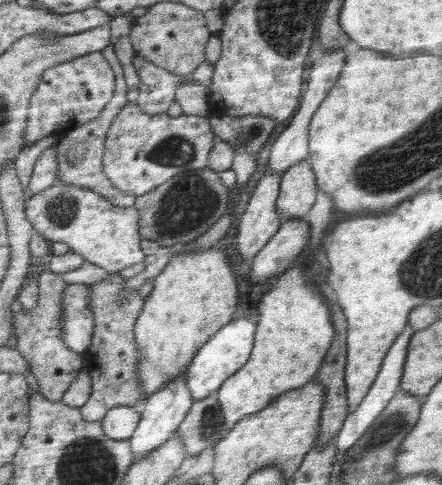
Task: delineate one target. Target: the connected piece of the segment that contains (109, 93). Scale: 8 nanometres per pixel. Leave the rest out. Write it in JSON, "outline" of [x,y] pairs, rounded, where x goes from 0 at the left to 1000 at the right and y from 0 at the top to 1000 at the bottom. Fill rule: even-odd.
{"outline":[[[229,105],[188,113],[104,144],[93,155],[84,188],[70,200],[57,303],[127,276],[129,270],[158,270],[219,245],[256,200],[258,181],[260,153]]]}

